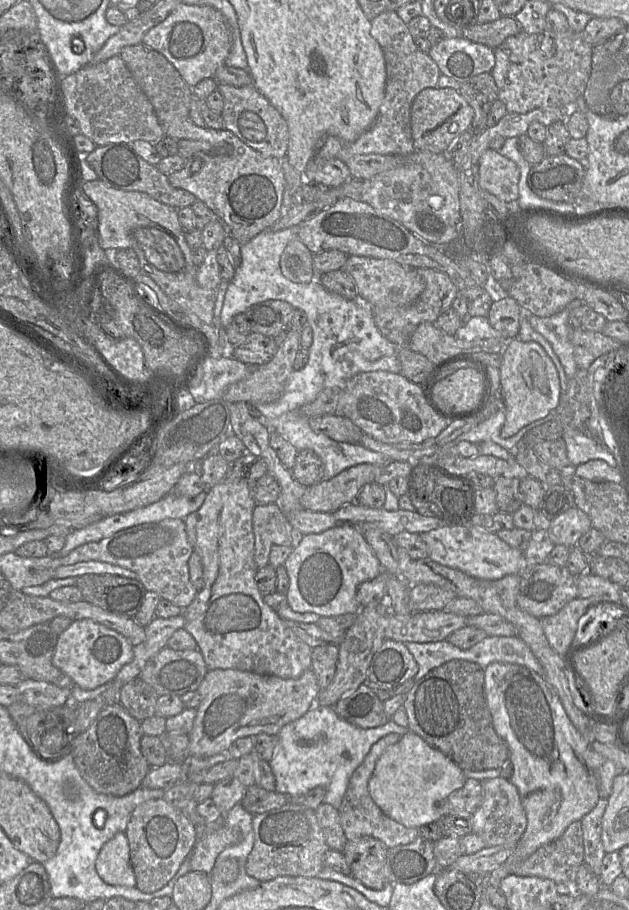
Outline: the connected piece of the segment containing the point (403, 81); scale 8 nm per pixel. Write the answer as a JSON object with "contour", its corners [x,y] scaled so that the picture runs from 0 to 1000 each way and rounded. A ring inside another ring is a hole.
{"contour":[[[630,12],[603,15],[590,23],[590,40],[604,49],[614,71],[614,96],[609,113],[593,137],[561,156],[533,149],[518,151],[502,168],[509,176],[526,174],[552,178],[571,169],[649,171],[660,166],[653,143],[653,116],[660,107],[677,97],[693,97],[701,81],[695,70],[660,48],[647,26]]]}

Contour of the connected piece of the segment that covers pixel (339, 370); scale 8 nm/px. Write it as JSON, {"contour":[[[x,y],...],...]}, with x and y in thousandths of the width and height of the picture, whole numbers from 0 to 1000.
{"contour":[[[472,248],[440,255],[421,253],[383,269],[383,290],[374,295],[374,302],[362,311],[350,353],[359,360],[374,346],[390,344],[399,336],[424,330],[453,331],[486,345],[488,356],[498,366],[488,399],[480,405],[464,408],[439,441],[399,445],[412,451],[431,475],[444,477],[472,496],[491,493],[506,500],[515,511],[514,527],[523,527],[552,514],[582,509],[604,512],[622,504],[571,487],[537,486],[499,475],[493,470],[491,458],[477,454],[477,447],[499,441],[517,426],[545,423],[571,410],[603,407],[636,410],[638,401],[631,393],[633,380],[604,366],[593,351],[590,335],[572,333],[571,324],[563,330],[552,330],[523,321],[502,305],[499,298],[498,308],[491,311],[469,311],[448,302],[447,280],[469,262],[475,262]]]}

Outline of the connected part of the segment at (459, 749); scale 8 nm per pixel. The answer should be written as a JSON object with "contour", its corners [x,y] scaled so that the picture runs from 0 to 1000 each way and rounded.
{"contour":[[[715,725],[682,737],[645,763],[641,778],[649,787],[649,801],[680,819],[703,826],[736,847],[797,845],[811,837],[806,816],[789,805],[771,766],[769,734],[741,725]]]}

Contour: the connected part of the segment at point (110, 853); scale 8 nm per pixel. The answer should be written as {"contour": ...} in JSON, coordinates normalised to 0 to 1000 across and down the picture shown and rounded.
{"contour":[[[188,914],[162,930],[153,944],[153,957],[159,965],[173,973],[216,975],[199,914]]]}

